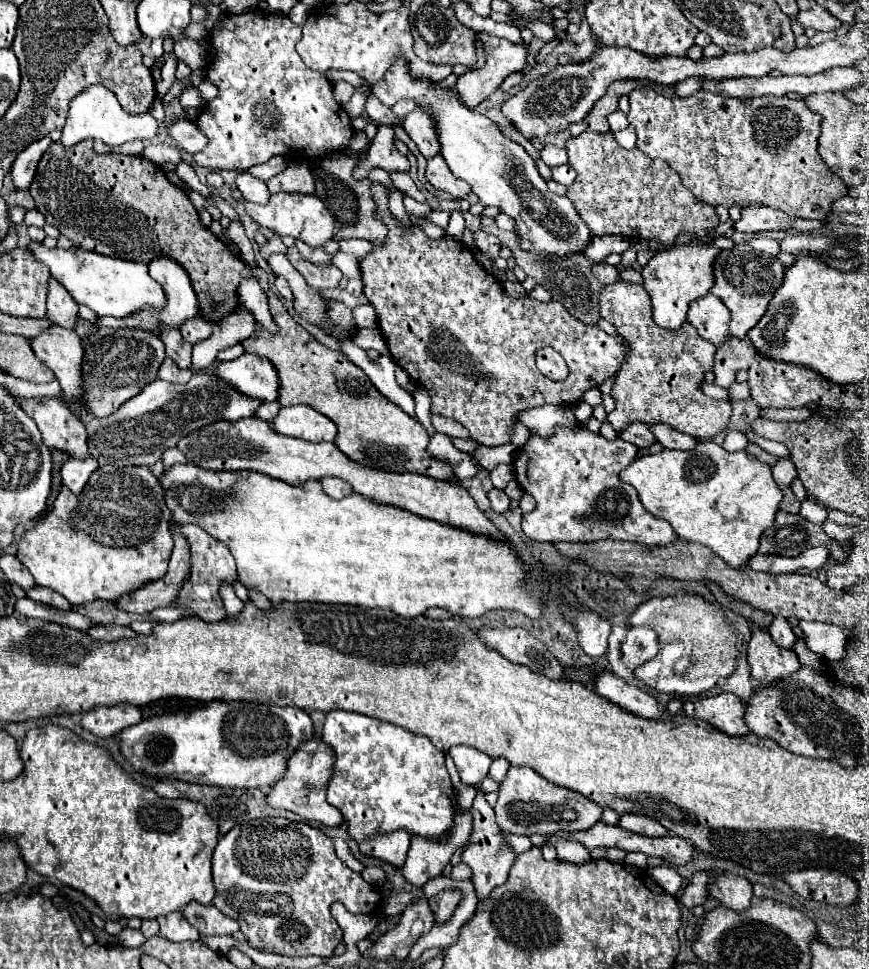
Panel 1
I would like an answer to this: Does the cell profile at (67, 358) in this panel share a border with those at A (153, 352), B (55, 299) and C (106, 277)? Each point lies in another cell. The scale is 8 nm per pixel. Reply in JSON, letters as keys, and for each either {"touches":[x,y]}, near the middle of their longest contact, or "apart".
{"A":{"touches":[80,383]},"B":{"touches":[63,327]},"C":"apart"}

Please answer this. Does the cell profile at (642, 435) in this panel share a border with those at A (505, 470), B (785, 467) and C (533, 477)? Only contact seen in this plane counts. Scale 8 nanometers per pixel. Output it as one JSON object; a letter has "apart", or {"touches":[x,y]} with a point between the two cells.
{"A":"apart","B":"apart","C":{"touches":[629,441]}}

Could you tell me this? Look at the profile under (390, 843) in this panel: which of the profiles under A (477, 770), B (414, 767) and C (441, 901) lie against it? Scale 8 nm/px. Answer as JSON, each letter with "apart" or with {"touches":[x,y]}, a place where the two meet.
{"A":"apart","B":{"touches":[386,834]},"C":"apart"}

